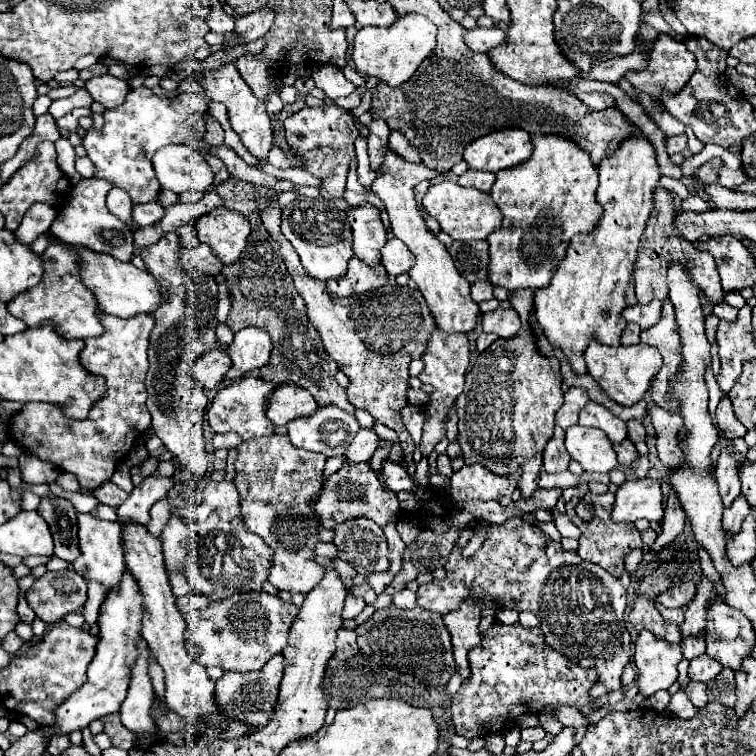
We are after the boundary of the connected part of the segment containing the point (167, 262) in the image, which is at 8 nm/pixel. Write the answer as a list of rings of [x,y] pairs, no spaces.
[[[176,232],[166,234],[156,244],[142,248],[140,256],[146,264],[146,270],[152,276],[158,276],[164,292],[164,304],[154,312],[154,330],[150,334],[148,348],[148,374],[150,374],[150,390],[146,408],[152,414],[152,428],[156,436],[164,442],[168,452],[176,456],[180,466],[180,480],[184,488],[194,490],[196,484],[204,478],[208,470],[206,450],[204,450],[204,414],[208,408],[208,398],[200,384],[188,376],[188,368],[196,362],[196,358],[204,356],[212,348],[218,348],[216,340],[216,308],[218,308],[218,284],[214,276],[202,272],[188,272],[182,266],[182,244]]]

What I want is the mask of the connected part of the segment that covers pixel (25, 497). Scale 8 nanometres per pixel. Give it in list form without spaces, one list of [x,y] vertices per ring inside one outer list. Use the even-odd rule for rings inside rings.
[[[25,491],[24,494],[22,495],[21,508],[24,511],[37,510],[40,504],[40,500],[41,500],[40,497],[37,496],[36,494],[30,491]]]

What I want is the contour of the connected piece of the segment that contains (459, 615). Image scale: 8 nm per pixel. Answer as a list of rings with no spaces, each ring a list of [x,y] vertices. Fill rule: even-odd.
[[[476,602],[462,604],[460,610],[450,612],[444,616],[444,624],[452,636],[452,646],[454,646],[454,660],[456,660],[456,670],[458,674],[466,680],[470,678],[470,664],[468,664],[468,652],[480,644],[480,608]]]

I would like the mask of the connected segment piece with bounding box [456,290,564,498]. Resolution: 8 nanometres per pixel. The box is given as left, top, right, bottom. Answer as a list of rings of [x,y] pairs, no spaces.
[[[532,290],[512,292],[512,308],[522,320],[522,328],[510,340],[496,340],[486,348],[466,374],[466,384],[456,400],[458,444],[464,462],[484,464],[498,476],[522,472],[518,490],[530,498],[538,490],[538,472],[542,470],[542,452],[554,434],[554,412],[564,404],[562,378],[556,358],[544,358],[536,352],[534,336],[528,326],[532,308]]]

